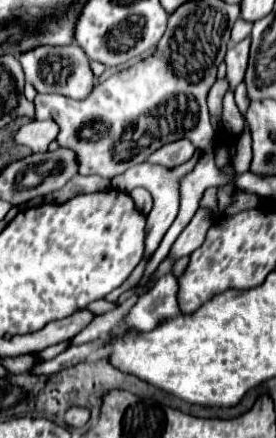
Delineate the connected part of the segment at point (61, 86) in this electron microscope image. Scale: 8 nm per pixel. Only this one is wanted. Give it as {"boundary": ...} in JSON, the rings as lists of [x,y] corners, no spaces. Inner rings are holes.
{"boundary":[[[67,44],[67,46],[37,46],[19,58],[25,74],[25,82],[33,84],[33,88],[41,94],[51,92],[51,94],[61,94],[67,98],[81,100],[85,94],[91,92],[93,88],[93,72],[89,68],[89,58],[77,44]]]}

